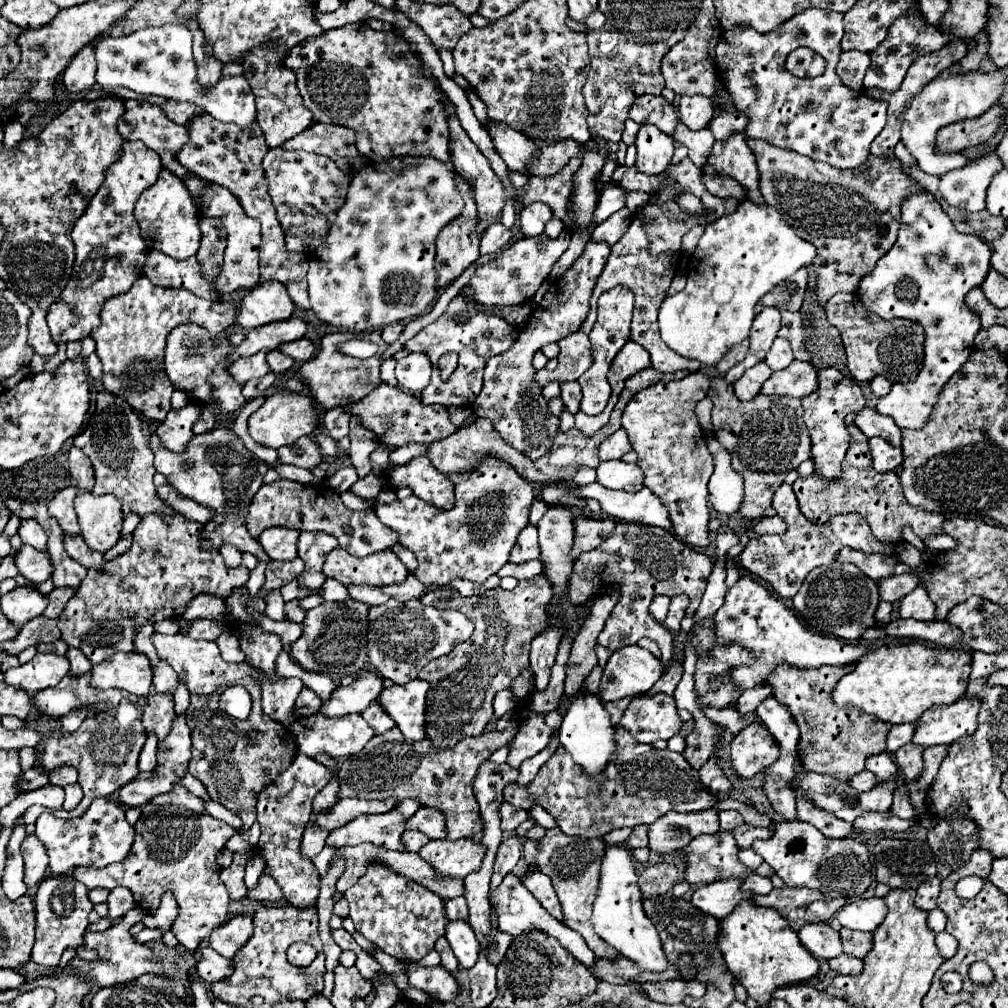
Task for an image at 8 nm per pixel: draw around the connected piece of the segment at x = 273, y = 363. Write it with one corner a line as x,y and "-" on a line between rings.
280,349
268,353
268,365
274,373
280,373
280,371
288,371
292,365
294,365
294,359
284,355

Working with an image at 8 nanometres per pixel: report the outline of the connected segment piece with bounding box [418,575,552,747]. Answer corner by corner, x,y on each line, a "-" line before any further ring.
544,575
520,581
512,591
504,591
498,587
498,589
486,591
478,597
462,597
452,587
436,587
422,595
420,601
424,605
432,605
436,609
456,609
456,611
464,613
468,619
472,619
472,623
476,627
472,633
472,639
468,639
468,643
462,643
452,653
444,655
444,659
436,659
436,661
428,663
418,675
418,679
424,679
430,683
430,691
426,697
426,735
436,747
454,747
458,743
458,737
480,735
486,729
486,725
490,723
490,719
494,715
492,699
494,699
496,691
510,689
512,679
518,677
518,673
528,667
530,643
534,637
544,633
550,623
548,613
546,613
550,599
552,599
552,591
548,591
548,581
544,579

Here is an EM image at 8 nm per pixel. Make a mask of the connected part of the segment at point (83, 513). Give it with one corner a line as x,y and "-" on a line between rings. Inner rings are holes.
80,493
76,497
80,533
94,551
106,553
120,541
122,507
114,495

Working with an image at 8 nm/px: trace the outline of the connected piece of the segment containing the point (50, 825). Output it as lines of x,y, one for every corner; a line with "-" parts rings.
116,797
94,799
88,811
78,819
58,819
52,813
42,813
36,821
36,837
46,847
52,875
70,875
76,867
108,867
124,861
134,843
134,827
126,821
126,807

